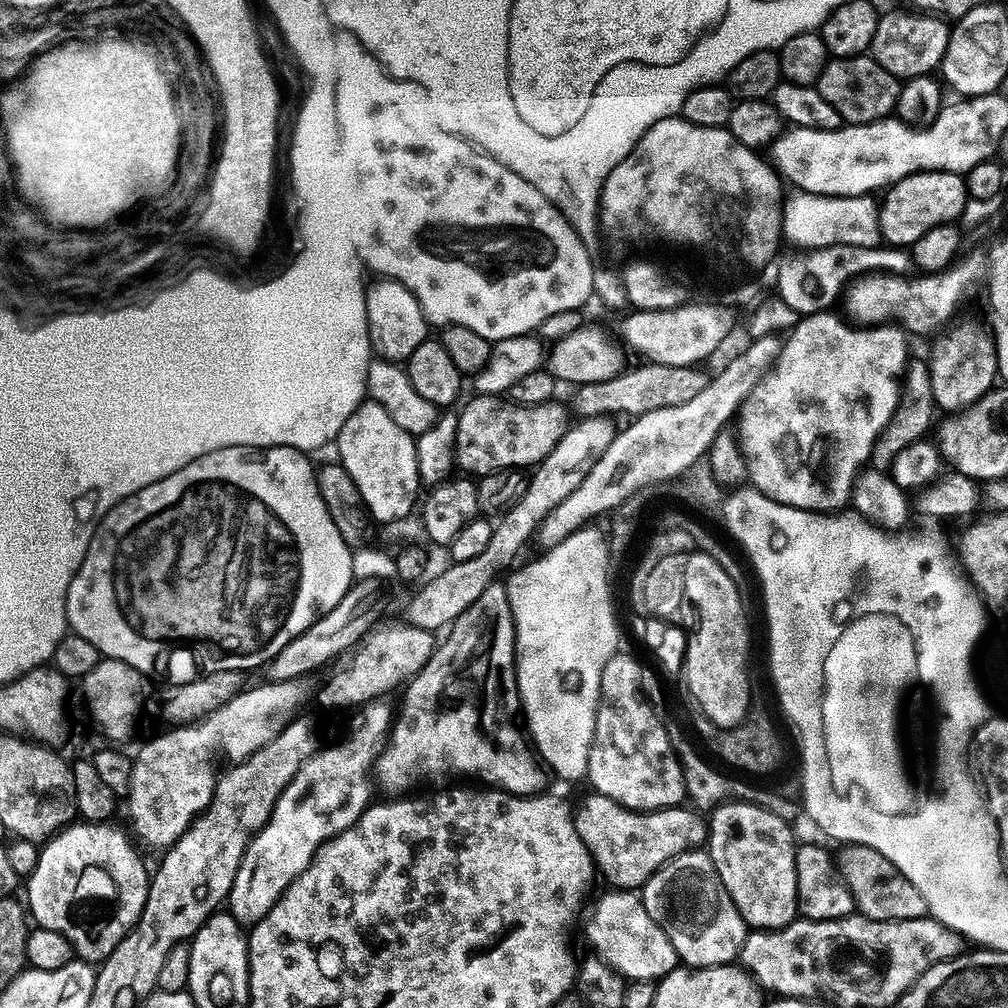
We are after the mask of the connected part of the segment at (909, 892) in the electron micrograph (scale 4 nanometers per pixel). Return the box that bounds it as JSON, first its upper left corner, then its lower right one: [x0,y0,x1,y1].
[839,844,928,920]

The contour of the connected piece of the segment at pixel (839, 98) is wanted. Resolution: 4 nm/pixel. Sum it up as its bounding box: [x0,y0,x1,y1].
[814,54,901,124]

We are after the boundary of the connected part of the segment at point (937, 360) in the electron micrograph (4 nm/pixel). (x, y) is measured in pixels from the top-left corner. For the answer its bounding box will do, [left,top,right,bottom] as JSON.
[930,328,998,414]

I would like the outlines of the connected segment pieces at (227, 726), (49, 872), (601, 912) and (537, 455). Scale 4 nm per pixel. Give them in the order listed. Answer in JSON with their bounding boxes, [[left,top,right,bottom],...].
[[126,680,304,848],[26,822,149,962],[584,890,678,981],[454,394,570,477]]

